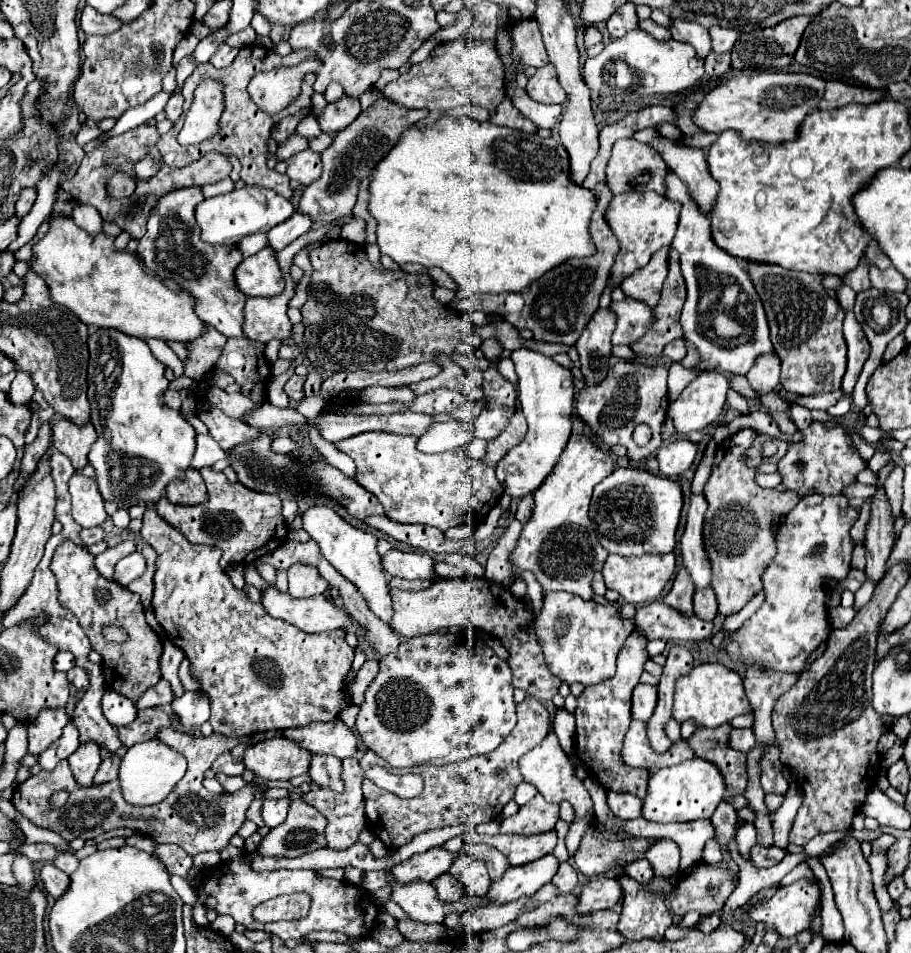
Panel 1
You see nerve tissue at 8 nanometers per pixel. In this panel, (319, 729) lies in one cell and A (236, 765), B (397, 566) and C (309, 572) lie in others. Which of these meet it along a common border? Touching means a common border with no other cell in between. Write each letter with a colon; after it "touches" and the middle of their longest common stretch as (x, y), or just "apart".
A: apart
B: apart
C: apart

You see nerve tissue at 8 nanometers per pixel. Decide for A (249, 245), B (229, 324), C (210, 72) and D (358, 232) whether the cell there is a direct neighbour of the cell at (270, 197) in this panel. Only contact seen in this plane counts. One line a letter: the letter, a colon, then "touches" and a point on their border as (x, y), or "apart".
A: touches (251, 234)
B: touches (199, 230)
C: touches (269, 189)
D: apart

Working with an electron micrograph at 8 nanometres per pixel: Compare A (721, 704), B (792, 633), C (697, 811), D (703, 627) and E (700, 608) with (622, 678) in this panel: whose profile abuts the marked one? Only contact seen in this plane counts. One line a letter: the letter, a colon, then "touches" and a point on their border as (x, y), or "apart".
A: apart
B: apart
C: touches (647, 786)
D: touches (641, 636)
E: apart

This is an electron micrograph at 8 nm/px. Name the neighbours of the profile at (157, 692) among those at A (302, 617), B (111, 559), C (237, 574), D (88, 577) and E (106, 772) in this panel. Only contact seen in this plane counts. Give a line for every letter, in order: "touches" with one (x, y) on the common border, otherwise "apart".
A: apart
B: apart
C: apart
D: touches (146, 690)
E: apart

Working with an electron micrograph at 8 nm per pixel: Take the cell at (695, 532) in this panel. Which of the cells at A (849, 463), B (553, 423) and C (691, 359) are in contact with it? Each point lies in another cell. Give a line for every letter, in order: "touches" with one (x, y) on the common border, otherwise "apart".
A: apart
B: apart
C: apart

